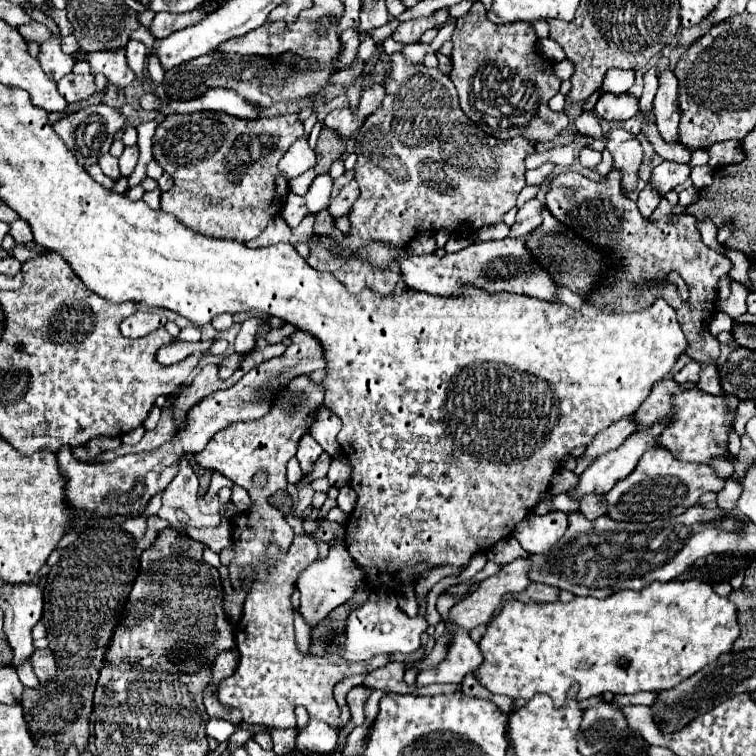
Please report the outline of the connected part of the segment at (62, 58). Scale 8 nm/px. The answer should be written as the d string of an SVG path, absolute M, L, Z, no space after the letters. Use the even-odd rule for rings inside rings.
M59 33L59 37L49 37L39 45L37 59L39 59L43 71L47 73L47 77L51 77L53 81L59 81L67 73L71 73L71 69L75 65L75 59L61 51L61 33Z

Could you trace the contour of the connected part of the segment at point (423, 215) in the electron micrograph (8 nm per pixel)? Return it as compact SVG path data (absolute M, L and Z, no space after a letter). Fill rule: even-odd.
M403 53L389 55L391 71L385 81L385 99L381 107L371 113L355 139L355 181L359 185L359 199L349 211L351 229L343 241L331 235L311 237L307 263L317 269L331 273L339 283L351 293L361 293L363 289L373 289L381 297L387 297L399 281L397 261L391 267L379 267L367 259L351 257L371 243L389 243L395 249L405 249L407 243L419 233L439 233L439 231L479 231L487 225L503 223L503 215L515 207L519 191L525 187L525 157L535 153L535 145L527 137L515 137L509 141L495 139L487 135L479 125L475 125L459 107L457 91L453 81L439 69L429 69L423 63L409 63Z

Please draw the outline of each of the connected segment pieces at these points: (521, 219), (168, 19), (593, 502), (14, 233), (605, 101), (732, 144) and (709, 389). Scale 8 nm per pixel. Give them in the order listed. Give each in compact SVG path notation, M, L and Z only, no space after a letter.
M529 199L517 211L517 221L511 227L509 237L521 237L527 235L531 229L537 229L541 225L541 213L543 213L543 205L539 203L539 199Z
M193 9L187 13L155 13L153 23L149 25L149 30L156 39L168 37L171 33L193 25L195 21L201 21L207 17L205 9Z
M587 495L587 499L583 499L583 503L581 503L581 513L583 513L587 519L601 517L601 515L605 513L605 509L603 509L603 499L605 499L605 495Z
M19 219L15 223L11 223L9 235L15 241L31 241L31 229L27 229L27 223L25 221L19 221Z
M605 93L597 101L595 109L597 109L599 117L605 121L627 121L639 111L639 105L637 105L637 99L627 93L623 93L623 95Z
M723 141L723 143L715 143L709 147L709 155L711 167L717 165L731 165L743 160L743 151L740 141Z
M705 365L701 369L701 375L699 375L699 381L695 385L699 391L705 391L705 393L711 393L711 395L719 395L721 389L719 389L719 377L715 377L715 365Z

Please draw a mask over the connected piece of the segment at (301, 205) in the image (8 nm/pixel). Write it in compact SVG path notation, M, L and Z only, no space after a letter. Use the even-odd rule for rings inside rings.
M289 195L287 201L285 201L285 207L283 207L281 215L283 215L283 219L287 221L289 227L297 227L309 215L305 199L299 197L299 195Z

